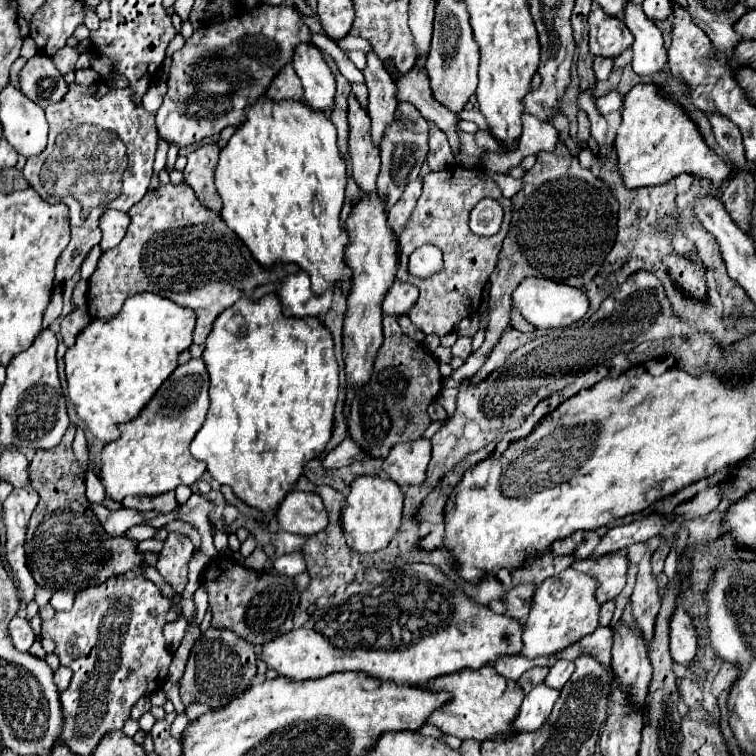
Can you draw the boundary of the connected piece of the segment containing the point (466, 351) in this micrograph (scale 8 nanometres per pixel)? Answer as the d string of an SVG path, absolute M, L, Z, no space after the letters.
M458 337L456 345L451 347L451 352L454 357L462 357L466 360L472 353L472 339L470 337Z

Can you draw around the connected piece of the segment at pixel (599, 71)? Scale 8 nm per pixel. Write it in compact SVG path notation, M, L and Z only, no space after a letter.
M596 57L594 59L594 73L598 77L598 81L606 81L610 71L612 71L612 65L614 61L610 57Z

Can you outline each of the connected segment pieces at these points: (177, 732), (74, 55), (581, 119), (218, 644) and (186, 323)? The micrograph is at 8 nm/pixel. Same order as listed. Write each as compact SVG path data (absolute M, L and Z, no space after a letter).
M185 713L178 715L171 725L171 735L178 739L178 741L182 741L182 733L184 732L185 728L189 723L188 718L186 717Z
M66 45L66 47L62 47L60 51L54 53L52 61L54 61L54 65L58 67L58 71L64 75L64 73L68 73L68 71L74 69L74 63L78 61L78 51L76 51L74 47L68 47L68 45Z
M579 110L577 119L579 124L576 140L578 145L585 149L588 147L588 140L591 136L590 134L591 124L587 113L583 110Z
M218 627L206 629L202 633L200 643L204 643L204 645L194 645L192 647L192 653L190 653L188 663L186 663L184 675L178 683L182 703L184 705L208 703L212 709L224 707L226 703L236 699L236 695L240 695L248 687L252 677L256 675L254 647L248 641L234 635L232 631L218 629Z
M140 293L132 295L120 315L112 319L92 321L76 339L74 347L66 351L66 379L68 379L68 397L74 403L82 421L88 429L104 443L120 439L118 425L128 423L140 415L140 409L148 405L160 385L170 377L178 367L178 355L192 345L192 335L196 327L196 313L190 307L180 307L160 295Z

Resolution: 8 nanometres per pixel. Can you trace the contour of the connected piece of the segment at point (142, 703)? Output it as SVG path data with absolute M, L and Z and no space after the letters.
M148 697L140 698L137 703L132 707L130 716L139 720L139 718L145 713L148 712L151 708L152 704Z

